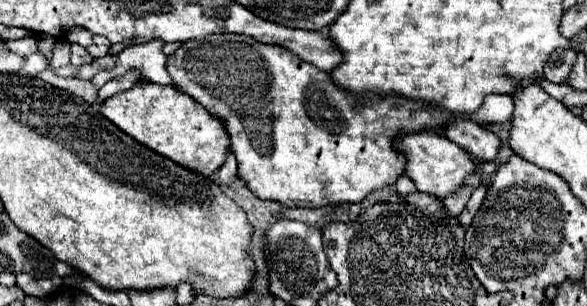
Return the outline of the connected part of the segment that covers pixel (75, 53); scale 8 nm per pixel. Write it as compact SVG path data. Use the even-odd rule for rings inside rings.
M71 44L70 53L71 63L77 68L81 66L82 62L84 64L91 64L95 60L95 58L86 50L86 48L80 46L79 44Z

